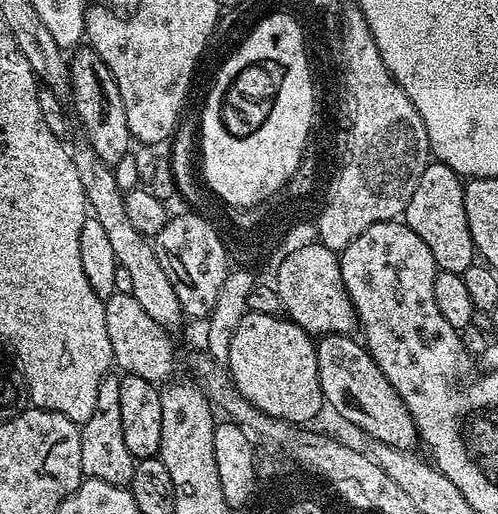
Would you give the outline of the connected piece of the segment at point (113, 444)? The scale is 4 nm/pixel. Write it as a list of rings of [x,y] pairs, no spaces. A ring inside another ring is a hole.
[[[109,374],[97,386],[97,406],[89,422],[81,425],[79,437],[81,438],[81,470],[84,477],[89,480],[109,482],[118,488],[128,487],[133,478],[136,458],[129,454],[129,446],[125,446],[125,433],[121,427],[121,386],[120,377]]]

